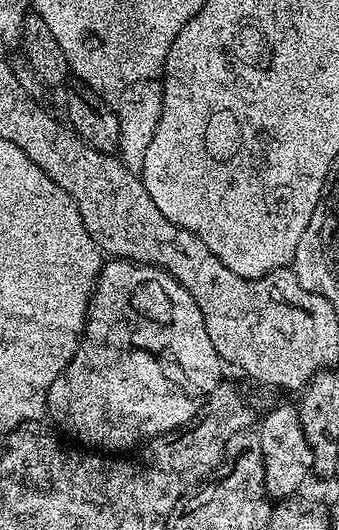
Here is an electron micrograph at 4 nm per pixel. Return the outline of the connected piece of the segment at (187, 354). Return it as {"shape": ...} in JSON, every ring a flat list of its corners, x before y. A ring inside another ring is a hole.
{"shape":[[111,259,104,262,99,268,99,278,95,280,95,289,91,292,91,301,87,305,87,321,83,325,83,334,79,337,79,344,75,355,67,363,67,367,47,387,46,414,51,414,55,423,60,423,71,435,80,439,80,444,91,449,98,449,103,453,127,453,147,442,164,435,166,431,178,431,180,427,187,426,198,415,205,400,221,385,219,379,223,375,225,364,219,358,217,349,213,349,213,341,209,341,209,333,205,333,205,321,201,317,201,309,189,297,189,293,180,283,164,271,161,267,148,267,142,263,133,263,130,259]]}

